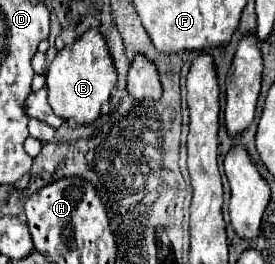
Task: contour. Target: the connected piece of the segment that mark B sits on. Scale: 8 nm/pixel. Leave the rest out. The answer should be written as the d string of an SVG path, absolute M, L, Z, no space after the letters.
M89 30L83 36L79 36L73 44L59 50L55 60L49 64L47 68L49 106L65 122L71 120L81 126L93 124L99 120L103 104L109 102L115 82L117 82L117 74L105 38L97 30Z

